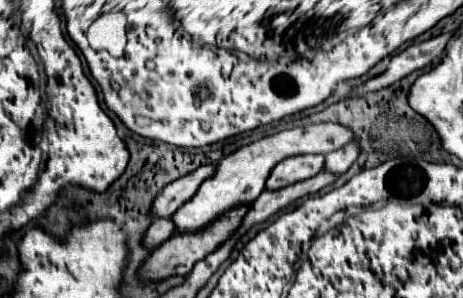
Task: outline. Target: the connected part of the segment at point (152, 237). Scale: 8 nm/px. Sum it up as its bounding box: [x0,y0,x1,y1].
[143,219,173,249]

